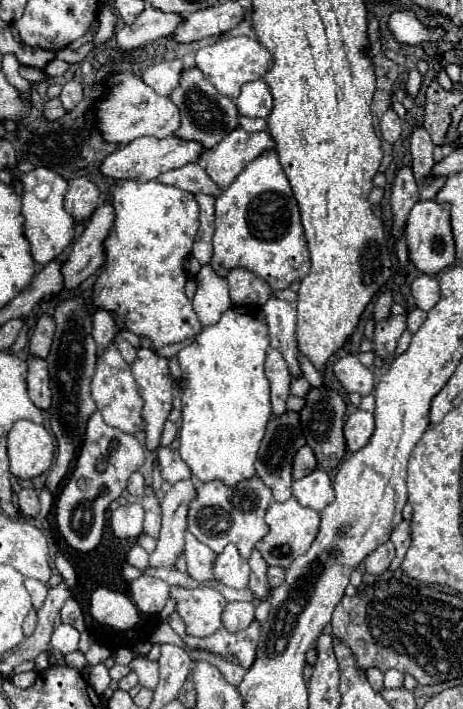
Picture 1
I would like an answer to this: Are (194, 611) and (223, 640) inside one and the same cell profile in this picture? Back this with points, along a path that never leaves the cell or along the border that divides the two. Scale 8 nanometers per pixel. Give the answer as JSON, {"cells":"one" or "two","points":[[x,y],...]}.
{"cells":"two","points":[[175,612],[182,618],[185,632],[192,637],[210,637],[210,635],[217,633],[218,629],[223,628]]}

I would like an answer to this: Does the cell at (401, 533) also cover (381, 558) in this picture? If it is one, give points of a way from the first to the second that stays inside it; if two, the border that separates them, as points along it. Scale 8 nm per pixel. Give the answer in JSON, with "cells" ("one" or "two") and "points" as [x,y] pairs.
{"cells":"two","points":[[389,569],[391,567],[391,562],[394,560],[395,557],[395,547],[392,541],[390,540]]}

